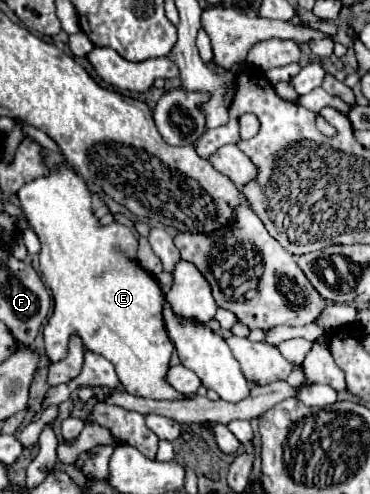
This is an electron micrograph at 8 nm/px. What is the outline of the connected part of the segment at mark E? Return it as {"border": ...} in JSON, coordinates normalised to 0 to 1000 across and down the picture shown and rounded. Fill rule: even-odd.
{"border":[[[181,338],[143,346],[132,358],[111,358],[68,370],[51,383],[51,407],[73,435],[73,447],[84,451],[89,468],[100,472],[116,496],[105,512],[111,557],[122,573],[138,581],[149,609],[143,638],[132,642],[116,666],[122,715],[132,731],[165,731],[181,715],[186,678],[208,674],[224,686],[230,706],[278,719],[311,739],[322,771],[332,787],[343,787],[349,796],[370,796],[403,808],[489,808],[495,800],[478,796],[457,775],[446,775],[457,723],[462,711],[473,706],[462,686],[451,682],[435,638],[446,601],[414,557],[403,557],[392,545],[381,545],[365,532],[370,480],[359,476],[359,468],[338,455],[311,455],[311,451],[289,460],[268,460],[268,447],[251,439],[246,427],[246,391],[235,387],[230,366]]]}

